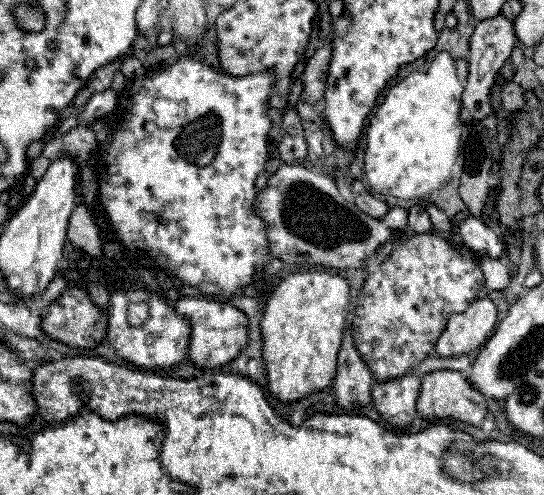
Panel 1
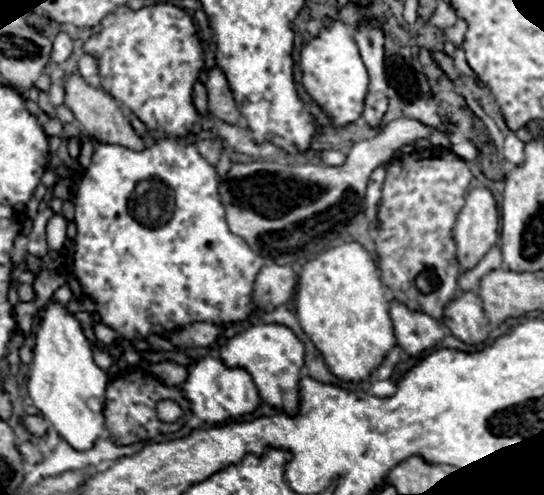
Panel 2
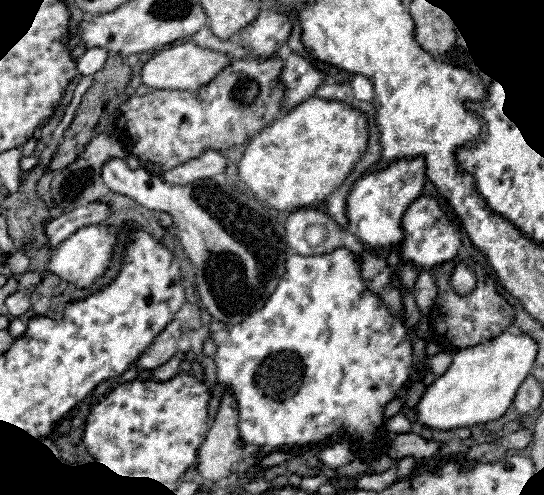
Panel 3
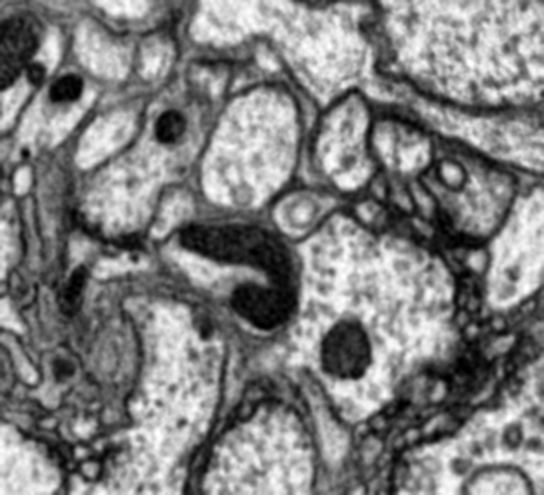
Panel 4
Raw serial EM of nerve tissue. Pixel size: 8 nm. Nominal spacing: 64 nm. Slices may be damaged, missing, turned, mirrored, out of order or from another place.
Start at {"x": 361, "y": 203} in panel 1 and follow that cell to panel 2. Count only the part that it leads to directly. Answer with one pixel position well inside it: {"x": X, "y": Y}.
{"x": 332, "y": 157}

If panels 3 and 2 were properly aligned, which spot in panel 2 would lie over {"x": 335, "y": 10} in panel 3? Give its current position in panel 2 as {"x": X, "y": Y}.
{"x": 467, "y": 397}

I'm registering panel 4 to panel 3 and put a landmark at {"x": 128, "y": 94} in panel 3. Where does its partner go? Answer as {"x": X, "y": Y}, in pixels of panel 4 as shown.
{"x": 69, "y": 191}

